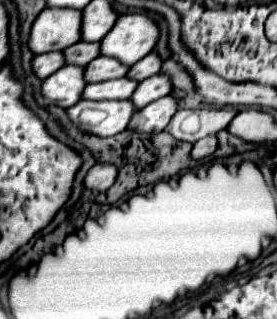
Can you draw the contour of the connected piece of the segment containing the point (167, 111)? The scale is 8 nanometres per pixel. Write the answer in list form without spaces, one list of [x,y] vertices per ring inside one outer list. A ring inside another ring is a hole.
[[[164,97],[158,101],[152,101],[144,109],[136,111],[136,117],[128,123],[128,131],[136,129],[136,133],[160,133],[166,129],[168,121],[176,113],[176,105],[172,97]]]

